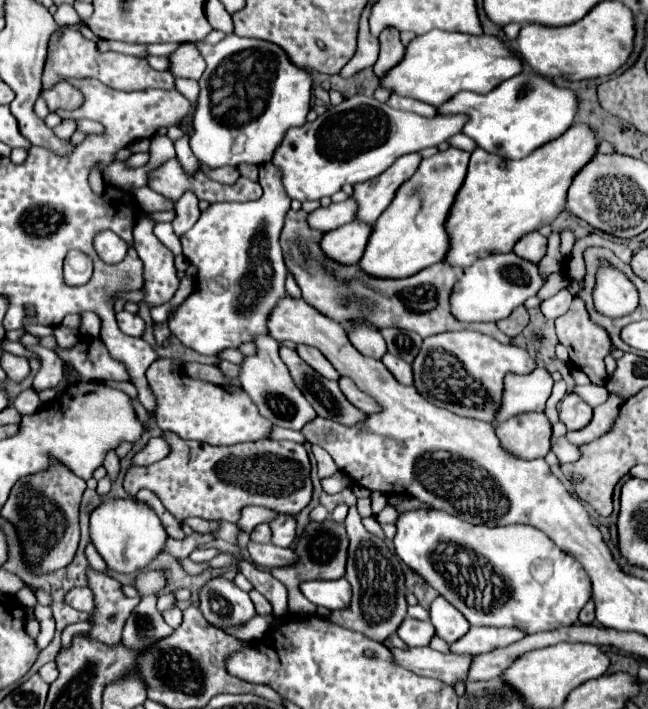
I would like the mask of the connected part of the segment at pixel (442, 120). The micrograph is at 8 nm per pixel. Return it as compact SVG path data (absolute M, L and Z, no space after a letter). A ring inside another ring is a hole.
M356 94L346 98L340 106L328 108L314 122L290 128L276 148L272 162L282 170L284 188L292 200L320 200L340 192L344 184L360 184L380 176L404 154L446 142L462 132L466 122L468 116L464 114L436 114L424 118L412 112L394 110L376 98Z

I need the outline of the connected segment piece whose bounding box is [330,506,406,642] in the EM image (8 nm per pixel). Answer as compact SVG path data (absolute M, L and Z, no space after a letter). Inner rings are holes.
M350 506L346 516L346 530L350 536L350 548L348 548L348 566L346 566L346 580L352 584L352 604L344 610L336 610L330 614L330 620L338 626L356 630L366 634L368 638L376 642L384 642L390 634L396 632L396 628L406 618L406 586L404 586L404 574L398 556L386 546L384 540L378 540L360 522L360 514L356 506Z

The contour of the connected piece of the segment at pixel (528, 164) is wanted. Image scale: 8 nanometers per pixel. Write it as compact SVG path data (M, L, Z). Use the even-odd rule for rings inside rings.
M574 124L564 136L552 140L522 160L508 160L476 148L470 158L466 180L456 196L446 222L450 236L448 264L466 268L490 254L512 252L512 246L526 234L552 224L566 210L566 194L572 176L598 152L598 138L592 126Z

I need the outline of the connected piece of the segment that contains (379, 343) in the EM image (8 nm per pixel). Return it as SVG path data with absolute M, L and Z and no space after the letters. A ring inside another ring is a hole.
M348 328L348 338L354 344L354 348L370 358L380 360L386 354L386 344L384 338L378 334L380 330L376 328Z

